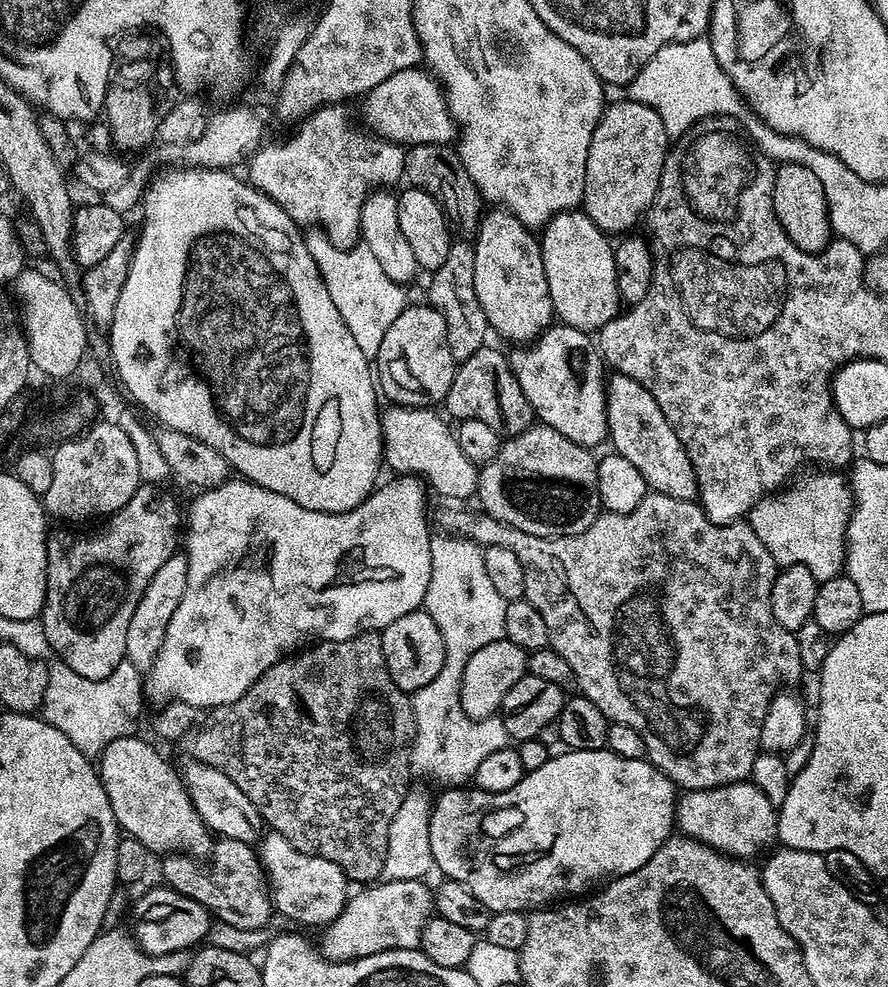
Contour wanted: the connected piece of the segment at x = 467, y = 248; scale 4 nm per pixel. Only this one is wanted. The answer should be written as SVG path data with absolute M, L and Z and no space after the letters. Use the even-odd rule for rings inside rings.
M457 239L450 246L450 254L446 254L446 262L431 273L432 281L428 284L427 303L437 308L446 318L446 342L450 342L450 354L454 354L457 362L470 358L474 350L485 347L487 336L490 336L488 319L482 310L482 302L478 302L478 294L474 294L474 254L475 247L467 239Z

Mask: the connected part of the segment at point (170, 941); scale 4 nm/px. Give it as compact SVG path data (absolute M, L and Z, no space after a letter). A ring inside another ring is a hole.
M169 886L161 887L150 889L131 909L130 916L136 919L131 932L135 943L151 956L195 949L210 931L209 911Z

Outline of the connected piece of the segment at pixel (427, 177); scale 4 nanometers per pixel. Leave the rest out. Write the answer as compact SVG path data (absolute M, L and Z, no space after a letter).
M446 144L411 145L404 153L403 179L411 187L430 194L430 198L440 204L444 217L448 219L448 227L453 233L468 238L479 229L482 197L470 174L466 174L466 166L462 166L460 153L455 147Z

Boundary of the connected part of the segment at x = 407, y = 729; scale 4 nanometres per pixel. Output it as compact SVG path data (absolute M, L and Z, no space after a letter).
M361 631L349 640L321 640L311 646L270 666L238 702L211 709L212 717L191 733L190 756L225 772L254 802L265 825L282 834L294 850L334 862L349 881L376 882L384 871L390 822L409 795L409 753L416 739L412 698L394 686L375 631Z

